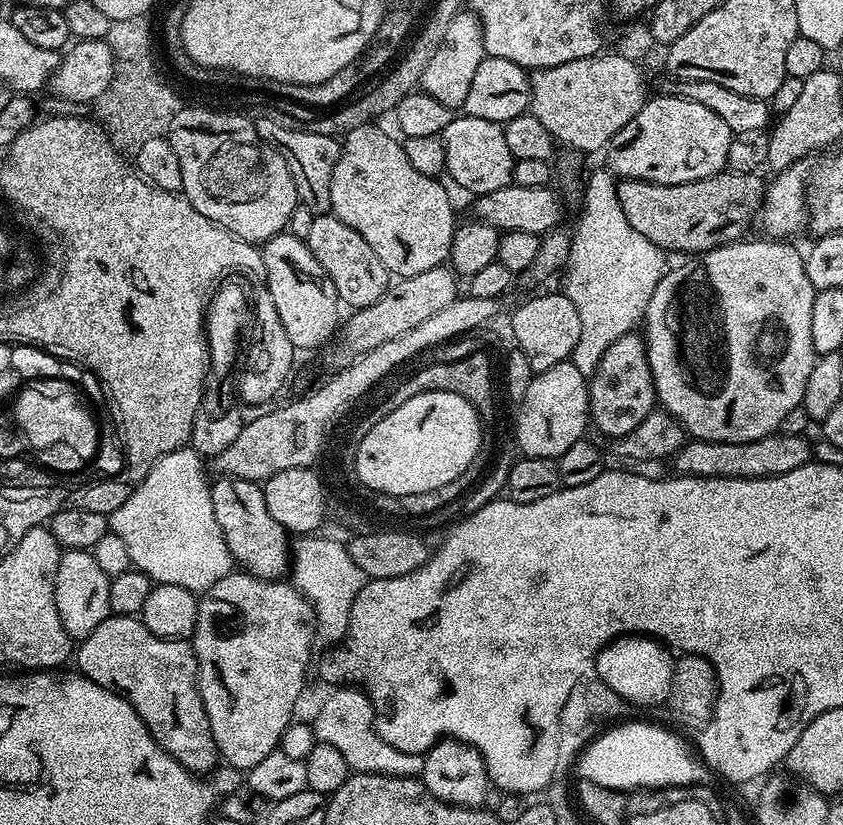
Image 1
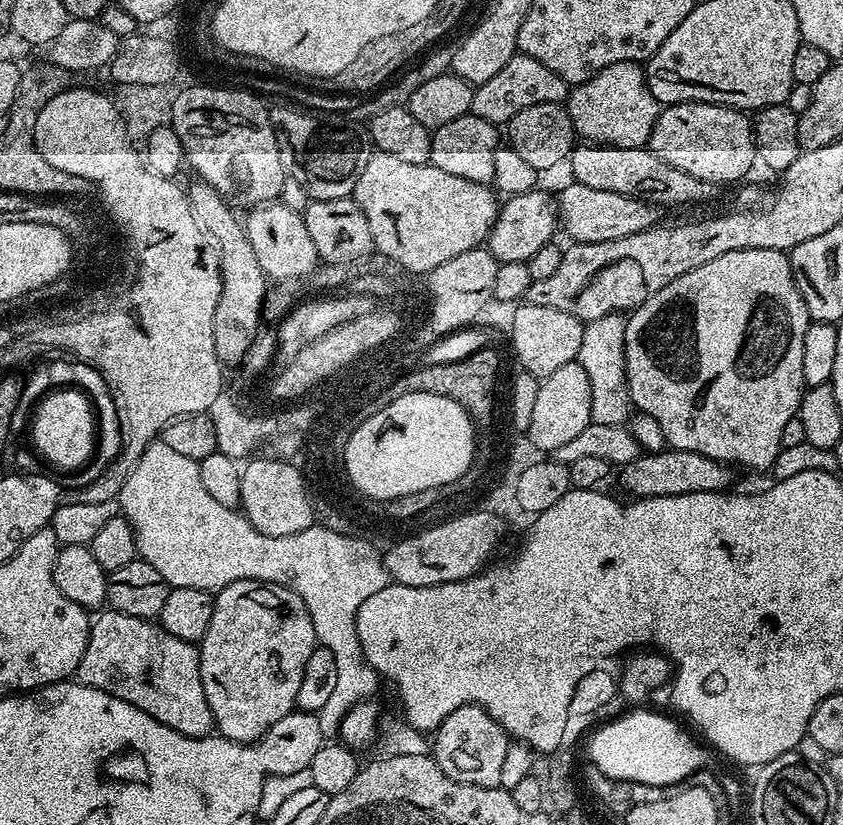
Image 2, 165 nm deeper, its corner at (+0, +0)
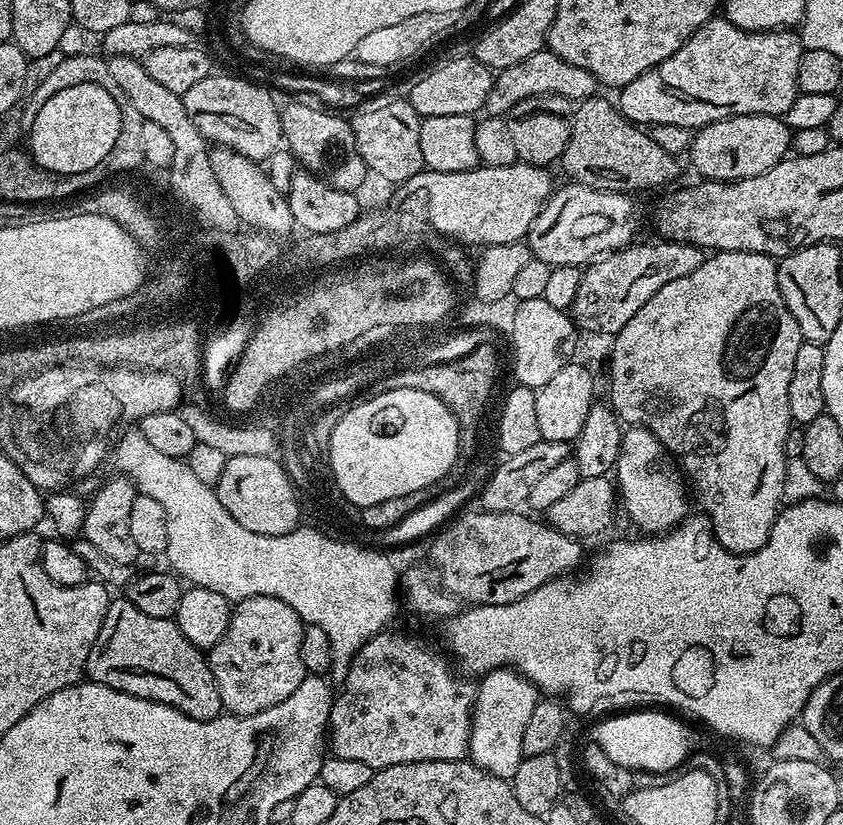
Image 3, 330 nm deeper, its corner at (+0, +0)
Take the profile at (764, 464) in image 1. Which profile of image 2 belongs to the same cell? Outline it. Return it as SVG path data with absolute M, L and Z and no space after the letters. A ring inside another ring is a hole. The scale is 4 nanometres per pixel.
M661 450L651 454L641 454L634 462L619 469L620 484L632 498L645 496L681 496L695 492L723 492L731 489L733 469L704 454L694 454L686 450Z

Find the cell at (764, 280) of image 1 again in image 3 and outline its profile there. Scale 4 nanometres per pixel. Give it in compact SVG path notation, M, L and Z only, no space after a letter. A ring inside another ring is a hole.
M716 252L709 255L700 263L698 270L684 275L683 278L674 278L674 282L666 282L666 286L662 286L662 290L658 290L658 294L654 294L654 298L650 298L650 302L646 302L646 306L642 306L642 310L638 310L638 314L634 314L634 318L630 318L630 322L626 322L626 326L622 326L622 330L617 332L611 341L610 367L612 366L612 397L610 397L610 403L613 410L616 411L616 415L620 417L625 425L649 428L663 442L668 448L668 451L678 461L683 475L690 481L690 488L694 496L694 491L696 491L696 496L700 499L701 506L704 507L701 508L703 515L707 516L709 522L712 524L712 533L715 534L717 542L728 552L734 552L738 556L744 556L747 552L756 552L768 541L770 530L774 526L777 516L782 511L782 482L786 474L786 466L788 465L788 461L784 459L784 447L786 446L786 434L794 427L794 421L790 414L790 374L794 374L794 357L798 355L798 346L802 342L802 337L798 330L798 322L794 322L794 314L790 314L790 310L782 298L782 290L778 286L776 265L777 261L773 257L762 254L761 252Z

